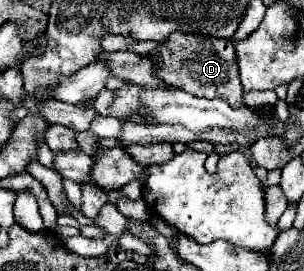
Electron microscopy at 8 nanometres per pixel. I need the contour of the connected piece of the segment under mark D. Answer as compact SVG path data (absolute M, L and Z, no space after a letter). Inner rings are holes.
M174 30L168 36L168 40L160 42L154 48L154 52L148 54L148 58L152 62L156 62L156 76L162 82L166 82L168 86L180 88L180 90L194 94L194 96L222 98L222 100L228 100L228 104L232 104L234 108L244 106L242 104L244 90L240 84L234 40Z

